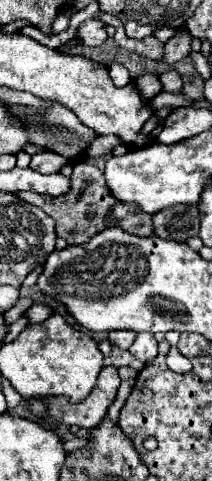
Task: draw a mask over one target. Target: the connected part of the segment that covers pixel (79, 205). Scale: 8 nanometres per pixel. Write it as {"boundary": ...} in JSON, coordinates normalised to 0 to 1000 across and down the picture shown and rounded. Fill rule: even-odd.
{"boundary":[[[406,333],[349,337],[349,358],[330,366],[330,395],[283,407],[160,403],[160,399],[85,399],[75,407],[123,420],[198,432],[264,462],[264,486],[302,495],[321,507],[406,507],[453,482],[547,470],[632,491],[708,491],[726,486],[717,449],[660,441],[660,432],[623,432],[623,424],[566,424],[509,407],[509,391],[491,391],[491,362]]]}

